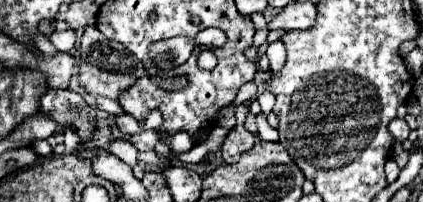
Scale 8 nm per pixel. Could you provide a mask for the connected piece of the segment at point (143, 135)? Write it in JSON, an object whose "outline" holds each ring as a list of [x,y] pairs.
{"outline":[[[142,130],[134,136],[128,136],[128,142],[132,142],[138,152],[148,152],[148,150],[154,150],[156,142],[166,142],[166,140],[158,138],[158,132],[154,130]]]}

